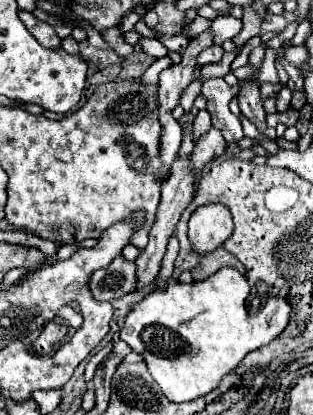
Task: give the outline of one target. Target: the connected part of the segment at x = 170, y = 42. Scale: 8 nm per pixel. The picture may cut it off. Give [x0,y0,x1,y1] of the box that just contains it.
[158,34,188,52]

